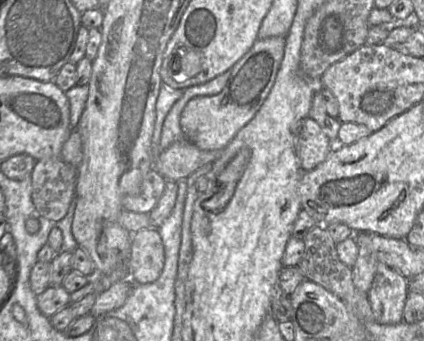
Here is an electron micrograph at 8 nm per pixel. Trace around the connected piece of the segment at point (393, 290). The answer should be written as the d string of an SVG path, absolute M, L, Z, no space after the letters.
M378 262L368 291L375 321L379 324L401 322L408 292L408 280L396 270Z

